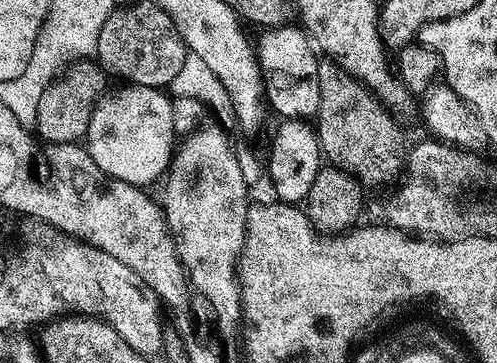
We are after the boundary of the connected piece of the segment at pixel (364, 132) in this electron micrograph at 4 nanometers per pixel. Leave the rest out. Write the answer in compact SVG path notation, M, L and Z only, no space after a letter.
M323 58L318 65L320 105L316 116L318 148L325 162L347 171L363 188L382 187L403 174L408 158L408 142L402 136L391 112L362 84L333 59Z

